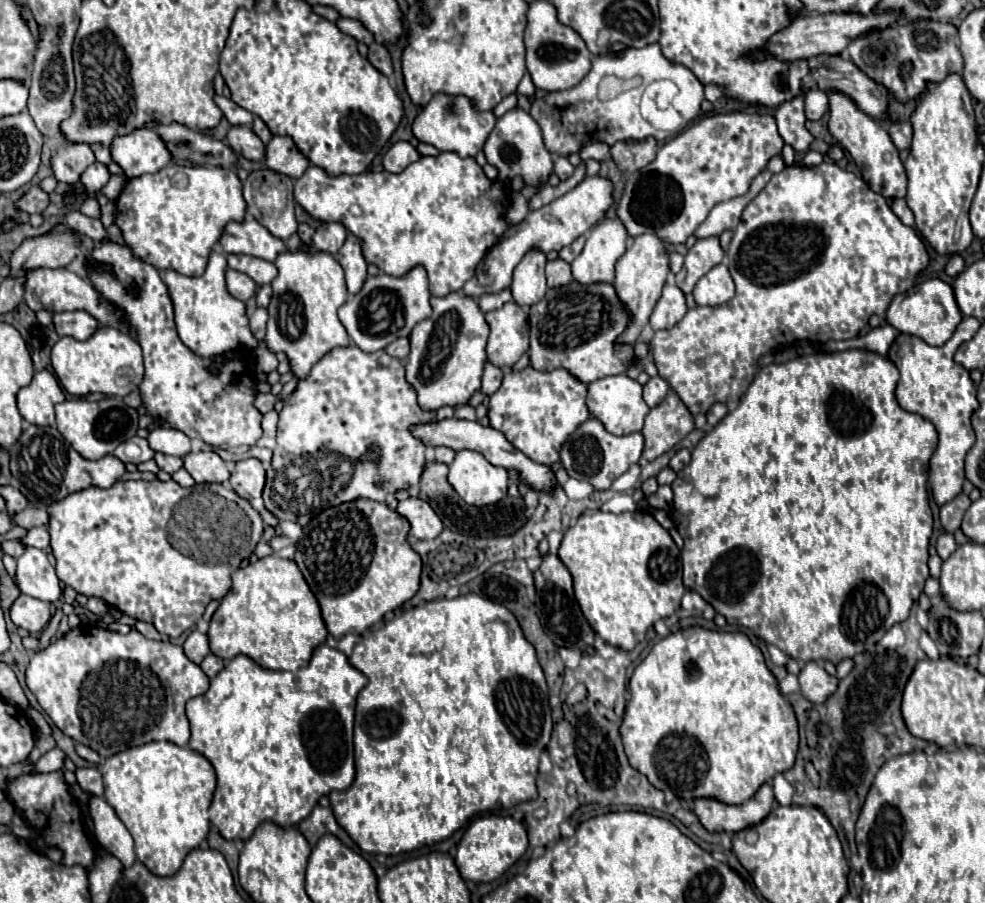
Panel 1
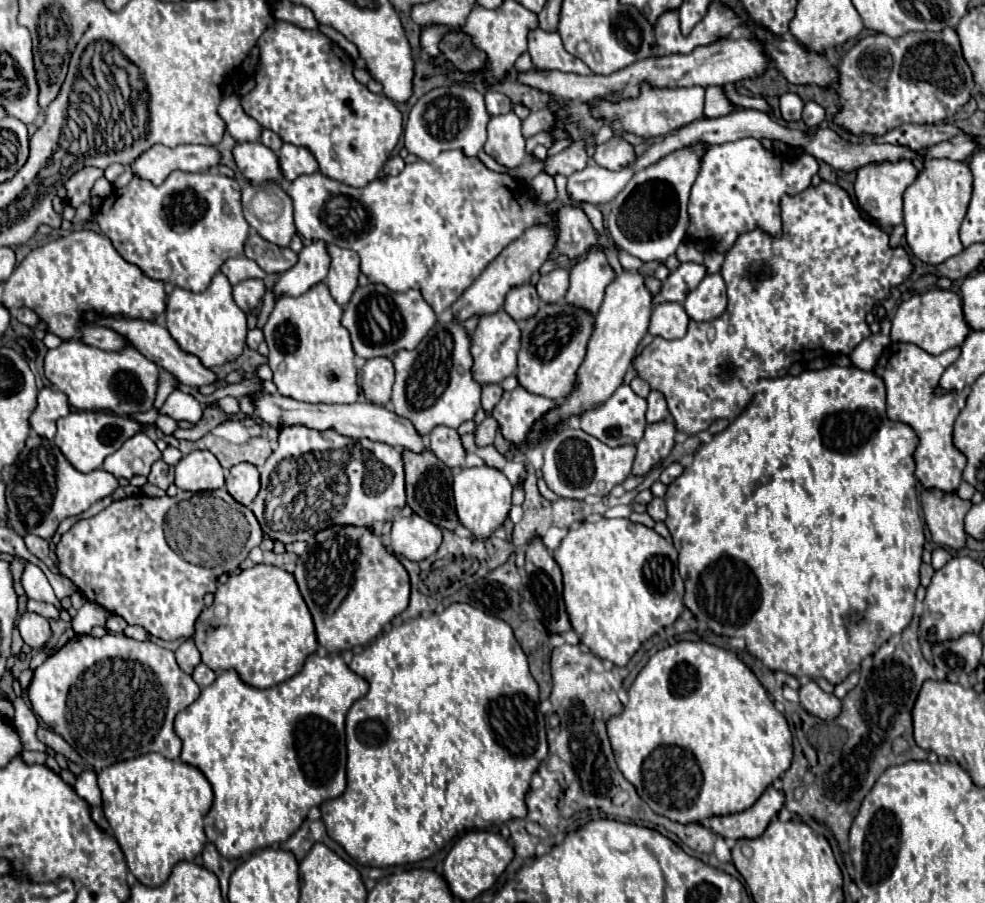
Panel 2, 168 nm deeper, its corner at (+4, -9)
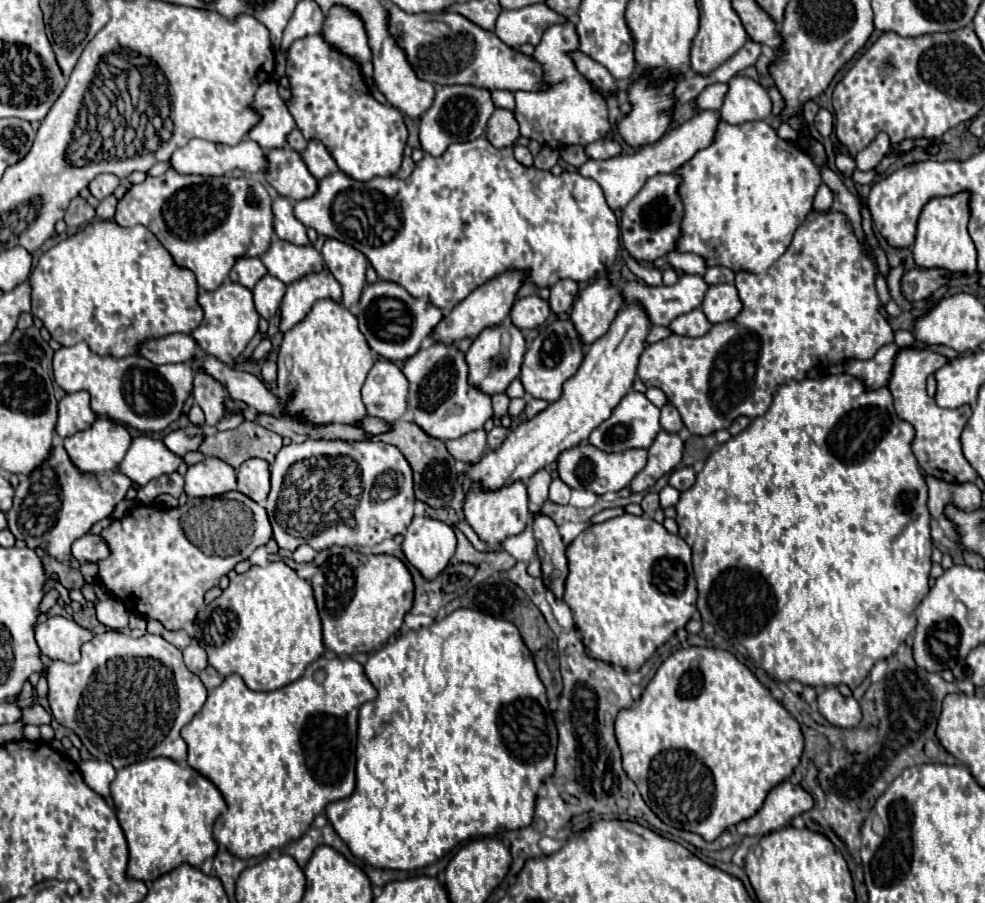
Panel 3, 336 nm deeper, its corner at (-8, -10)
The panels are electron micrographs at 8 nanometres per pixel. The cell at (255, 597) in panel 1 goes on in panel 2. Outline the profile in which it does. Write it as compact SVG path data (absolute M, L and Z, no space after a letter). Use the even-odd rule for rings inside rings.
M265 563L243 569L217 587L213 605L205 607L195 623L193 641L207 667L213 671L233 669L243 683L257 689L287 681L317 649L313 619L299 595L295 577Z

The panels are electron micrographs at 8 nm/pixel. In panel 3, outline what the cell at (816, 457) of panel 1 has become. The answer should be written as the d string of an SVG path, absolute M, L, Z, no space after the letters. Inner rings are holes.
M851 374L823 376L817 380L805 378L801 382L777 386L769 410L763 416L751 420L751 424L733 436L727 444L721 444L707 458L703 470L697 474L695 484L687 492L681 492L681 498L675 506L675 520L679 524L679 536L683 536L683 540L693 550L693 570L699 592L697 608L701 618L709 622L717 634L741 644L749 656L775 680L799 680L807 686L847 684L853 690L863 682L877 660L889 658L915 630L915 610L929 592L933 542L929 530L931 516L927 510L927 484L911 450L913 438L915 428L895 414L893 396L887 386L867 390L863 380Z

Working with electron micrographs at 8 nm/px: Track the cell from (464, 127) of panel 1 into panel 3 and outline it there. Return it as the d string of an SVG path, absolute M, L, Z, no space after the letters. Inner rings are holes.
M437 86L431 108L421 116L419 142L423 152L431 156L441 156L455 142L473 142L487 132L487 122L495 112L491 92L477 86Z

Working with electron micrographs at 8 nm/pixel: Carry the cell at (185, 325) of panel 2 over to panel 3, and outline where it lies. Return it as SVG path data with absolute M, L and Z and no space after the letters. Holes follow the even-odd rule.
M225 280L217 290L213 290L213 292L201 292L199 298L197 298L197 302L203 308L205 318L191 332L191 336L195 338L195 342L207 354L219 358L227 366L233 366L235 358L239 358L243 354L243 350L247 348L247 344L251 342L251 338L257 334L259 314L255 312L251 290L245 288L245 286L241 286L241 284L235 284L231 280Z

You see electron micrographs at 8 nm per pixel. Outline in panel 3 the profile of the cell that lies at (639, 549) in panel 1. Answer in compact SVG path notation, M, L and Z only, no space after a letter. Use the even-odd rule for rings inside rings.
M623 514L603 524L593 524L567 546L567 562L569 576L565 580L565 602L573 612L573 620L587 652L603 662L623 666L625 670L639 670L645 660L675 634L675 630L691 620L697 610L691 548L681 536L669 534L663 524L649 516Z

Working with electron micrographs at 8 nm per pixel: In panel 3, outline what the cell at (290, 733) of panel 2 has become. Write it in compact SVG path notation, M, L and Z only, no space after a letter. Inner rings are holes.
M321 656L319 660L315 660L313 664L309 664L307 666L307 672L303 674L303 678L299 678L299 680L295 680L295 682L279 688L279 690L273 690L273 692L255 692L255 690L249 690L239 674L227 676L219 688L215 688L213 692L209 692L209 698L207 698L205 706L181 730L181 736L183 736L183 740L189 746L189 758L187 758L189 766L195 768L197 772L201 772L205 778L209 778L219 788L219 792L223 794L223 798L227 802L227 812L215 820L215 828L213 828L213 834L215 834L217 844L225 846L233 856L237 856L241 860L269 854L271 850L285 848L291 840L301 838L311 828L313 818L317 814L321 814L329 802L335 802L335 800L341 800L341 798L351 796L353 790L355 790L357 710L359 710L361 704L365 704L369 700L375 700L375 696L377 696L377 690L373 688L373 684L365 676L363 666L359 662L355 662L353 658L325 658L325 656ZM317 672L323 672L323 680L319 680L319 682L315 680L315 674Z

